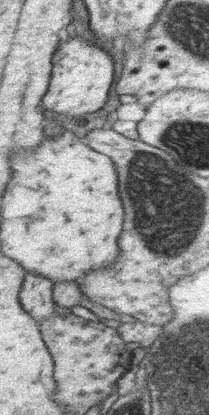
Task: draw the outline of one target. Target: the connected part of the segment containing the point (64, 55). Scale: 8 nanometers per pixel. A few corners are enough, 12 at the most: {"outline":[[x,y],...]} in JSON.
{"outline":[[62,41],[42,109],[65,118],[100,110],[114,82],[104,49]]}

